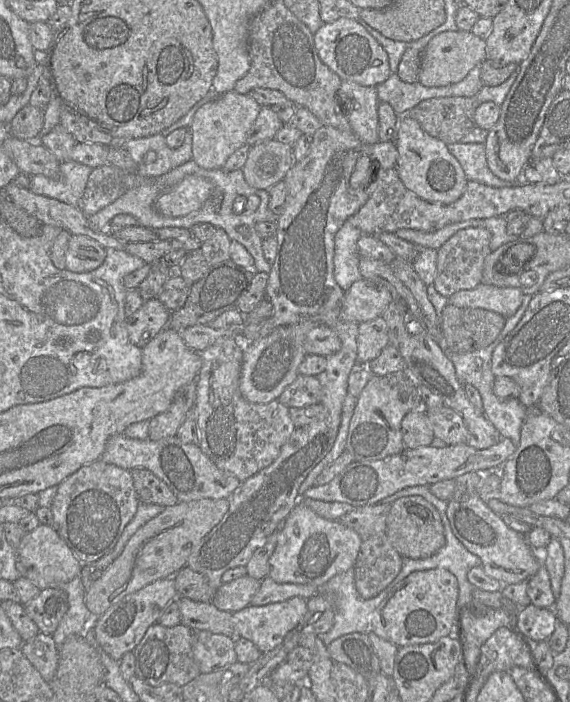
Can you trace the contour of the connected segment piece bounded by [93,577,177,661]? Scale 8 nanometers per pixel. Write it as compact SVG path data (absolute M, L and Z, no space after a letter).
M173 577L158 579L125 596L93 622L97 642L112 659L120 661L125 653L133 651L149 626L157 623L164 609L176 598L177 591Z

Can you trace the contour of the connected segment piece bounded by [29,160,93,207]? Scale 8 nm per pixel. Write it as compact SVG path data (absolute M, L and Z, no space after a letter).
M73 160L66 161L60 163L60 175L57 178L40 174L31 176L29 190L77 207L92 169Z

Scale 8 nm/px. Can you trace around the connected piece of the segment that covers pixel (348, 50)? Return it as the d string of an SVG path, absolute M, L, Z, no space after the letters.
M339 18L331 23L323 23L314 34L314 43L321 61L341 80L376 87L391 74L386 51L366 30L361 20Z

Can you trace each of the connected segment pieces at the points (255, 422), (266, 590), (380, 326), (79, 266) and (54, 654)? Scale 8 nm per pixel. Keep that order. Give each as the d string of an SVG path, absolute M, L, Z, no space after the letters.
M219 339L199 353L202 358L202 367L196 378L194 404L199 428L198 446L217 468L235 476L240 482L269 466L278 457L281 447L296 429L290 417L289 408L279 400L276 399L267 404L256 404L248 402L243 397L239 388L243 349L244 346L235 339Z
M269 576L260 582L258 591L252 597L252 606L262 606L275 602L282 602L292 597L302 597L306 601L317 593L317 588L310 584L277 583Z
M381 316L358 325L357 363L359 366L367 366L388 345L387 324Z
M71 235L65 255L66 268L71 272L89 272L105 260L106 249L85 235Z
M39 632L33 638L24 641L21 650L43 679L50 683L58 666L58 647L53 636Z

